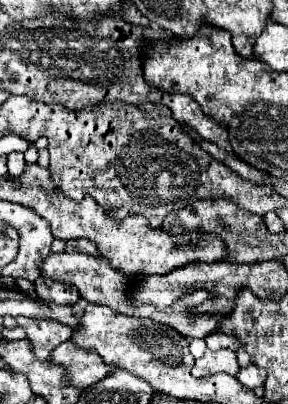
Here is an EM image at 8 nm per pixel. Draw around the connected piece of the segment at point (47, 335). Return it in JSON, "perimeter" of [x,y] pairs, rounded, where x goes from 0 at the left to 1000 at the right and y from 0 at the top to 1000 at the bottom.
{"perimeter":[[[69,785],[69,809],[90,819],[90,839],[111,854],[111,874],[132,889],[167,889],[174,869],[215,844],[243,839],[250,809],[215,804],[188,790],[125,790],[125,785]]]}

